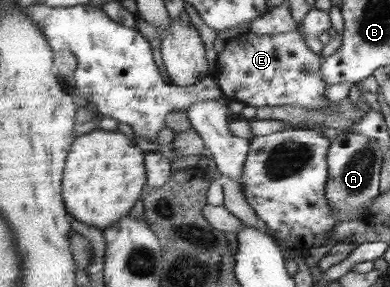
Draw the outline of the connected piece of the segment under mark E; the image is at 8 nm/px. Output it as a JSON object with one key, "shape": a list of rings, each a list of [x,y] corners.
{"shape":[[[296,30],[273,35],[247,32],[224,41],[223,50],[216,55],[213,77],[228,102],[240,101],[256,108],[293,105],[321,109],[328,103],[324,98],[326,83],[320,78],[323,60],[306,46]]]}

